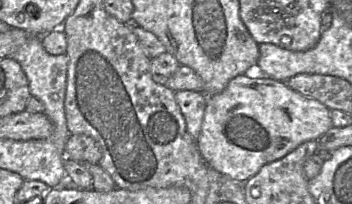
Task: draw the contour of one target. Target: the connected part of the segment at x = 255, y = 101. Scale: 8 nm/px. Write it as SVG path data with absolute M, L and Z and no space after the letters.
M252 72L234 77L221 93L207 98L196 145L210 168L245 183L265 164L281 159L306 141L318 140L332 127L330 109L324 104L294 91L285 82Z

